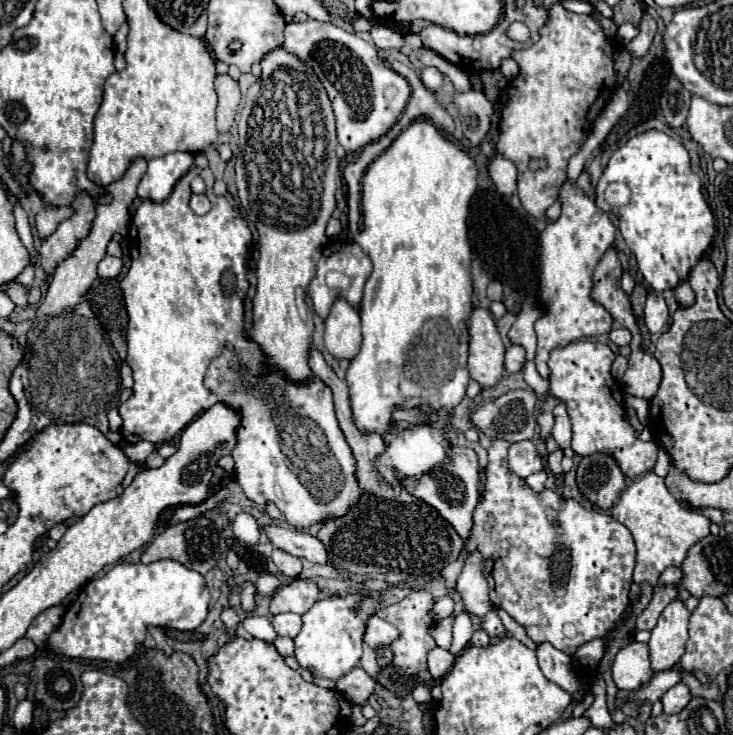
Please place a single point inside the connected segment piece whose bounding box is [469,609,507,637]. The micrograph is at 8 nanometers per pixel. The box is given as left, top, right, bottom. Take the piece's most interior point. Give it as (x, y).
(491, 624)

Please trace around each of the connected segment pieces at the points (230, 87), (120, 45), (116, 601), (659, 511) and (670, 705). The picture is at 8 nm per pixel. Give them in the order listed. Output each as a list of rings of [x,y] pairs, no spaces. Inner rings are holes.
[[[217,75],[215,79],[215,91],[219,95],[217,103],[217,131],[227,133],[235,121],[235,113],[241,101],[241,91],[237,81],[233,81],[229,75]]]
[[[123,23],[117,31],[117,35],[113,37],[117,53],[123,53],[127,49],[127,31],[129,31],[129,27],[127,27],[127,23]]]
[[[155,561],[149,565],[119,563],[83,587],[61,625],[49,637],[49,647],[73,659],[121,663],[143,643],[147,625],[169,627],[173,623],[179,631],[195,631],[205,621],[210,603],[203,575],[189,571],[177,561]]]
[[[653,471],[637,477],[621,493],[619,501],[611,509],[611,515],[613,515],[613,519],[621,521],[633,533],[633,539],[637,545],[633,581],[651,583],[653,587],[657,585],[657,577],[661,575],[663,569],[667,569],[671,565],[679,567],[685,561],[687,551],[709,535],[709,525],[711,525],[711,521],[707,517],[683,509],[677,503],[677,499],[669,493],[663,479],[657,477]]]
[[[677,683],[675,687],[671,687],[663,697],[663,711],[665,713],[679,713],[687,707],[687,703],[691,701],[691,693],[689,687],[685,683]]]

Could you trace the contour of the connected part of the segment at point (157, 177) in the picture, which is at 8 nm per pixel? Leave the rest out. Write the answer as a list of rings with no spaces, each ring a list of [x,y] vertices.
[[[169,153],[159,159],[151,159],[147,173],[143,175],[137,195],[141,199],[151,201],[165,201],[175,183],[193,167],[195,155],[193,153]]]

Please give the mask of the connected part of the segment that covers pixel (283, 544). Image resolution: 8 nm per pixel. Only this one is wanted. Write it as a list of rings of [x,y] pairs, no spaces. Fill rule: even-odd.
[[[273,525],[273,527],[267,527],[265,533],[267,533],[269,541],[271,541],[275,547],[279,547],[279,549],[295,555],[295,557],[307,559],[307,561],[317,563],[317,565],[327,565],[327,563],[331,563],[325,547],[323,547],[323,543],[321,543],[317,537],[309,535],[307,531],[283,529],[283,527],[275,527],[275,525]]]

